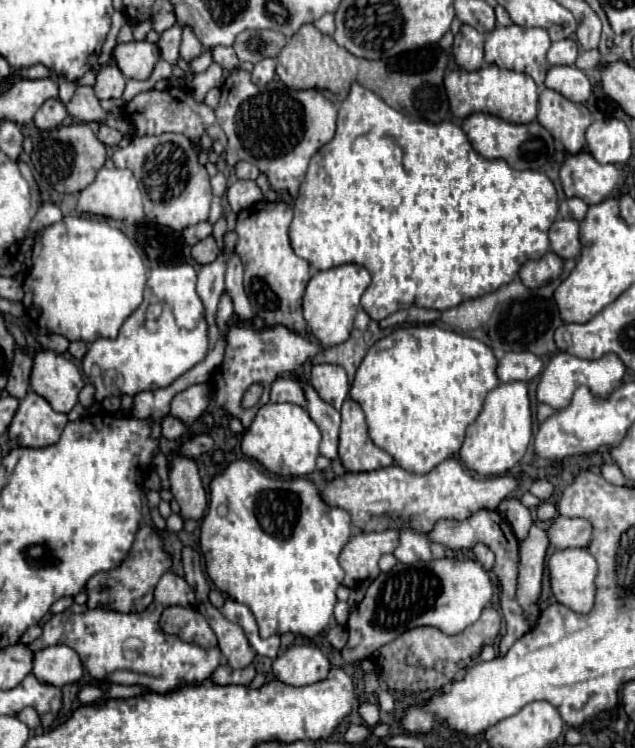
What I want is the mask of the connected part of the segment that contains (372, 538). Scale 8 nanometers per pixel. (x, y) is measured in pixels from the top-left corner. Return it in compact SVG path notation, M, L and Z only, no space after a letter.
M395 530L351 536L339 554L339 564L345 570L343 584L347 588L367 588L379 576L379 558L391 554L397 544L399 532Z

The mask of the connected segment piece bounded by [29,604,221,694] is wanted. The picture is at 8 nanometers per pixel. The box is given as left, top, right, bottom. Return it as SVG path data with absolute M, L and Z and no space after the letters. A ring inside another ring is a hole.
M73 604L43 624L43 634L29 644L29 650L37 652L55 644L71 646L93 678L129 686L137 684L157 694L169 694L175 690L175 686L181 688L203 684L221 664L221 656L197 656L195 648L149 646L149 634L159 634L159 608L153 604L139 614L119 614L101 608L89 610L87 606ZM119 672L131 674L127 674L127 680L115 680Z

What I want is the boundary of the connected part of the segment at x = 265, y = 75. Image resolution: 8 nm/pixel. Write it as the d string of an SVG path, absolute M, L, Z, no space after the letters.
M265 58L265 60L257 62L253 72L251 72L251 76L253 76L255 84L267 84L275 76L275 60L273 58Z

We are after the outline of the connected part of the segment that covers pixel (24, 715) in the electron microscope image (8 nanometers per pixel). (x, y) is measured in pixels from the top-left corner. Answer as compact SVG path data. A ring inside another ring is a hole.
M25 708L23 712L19 712L19 720L21 720L21 722L25 722L31 730L35 730L35 728L41 724L41 720L39 720L37 712L35 712L35 710L31 710L31 708Z

